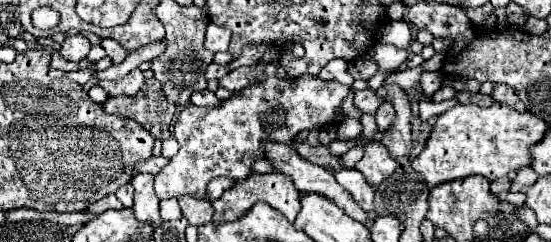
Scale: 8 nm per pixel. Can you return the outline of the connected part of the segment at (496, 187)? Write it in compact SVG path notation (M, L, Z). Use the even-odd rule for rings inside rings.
M507 176L507 178L497 178L491 182L491 194L501 194L501 192L509 192L511 188L511 182L513 182L513 176Z

